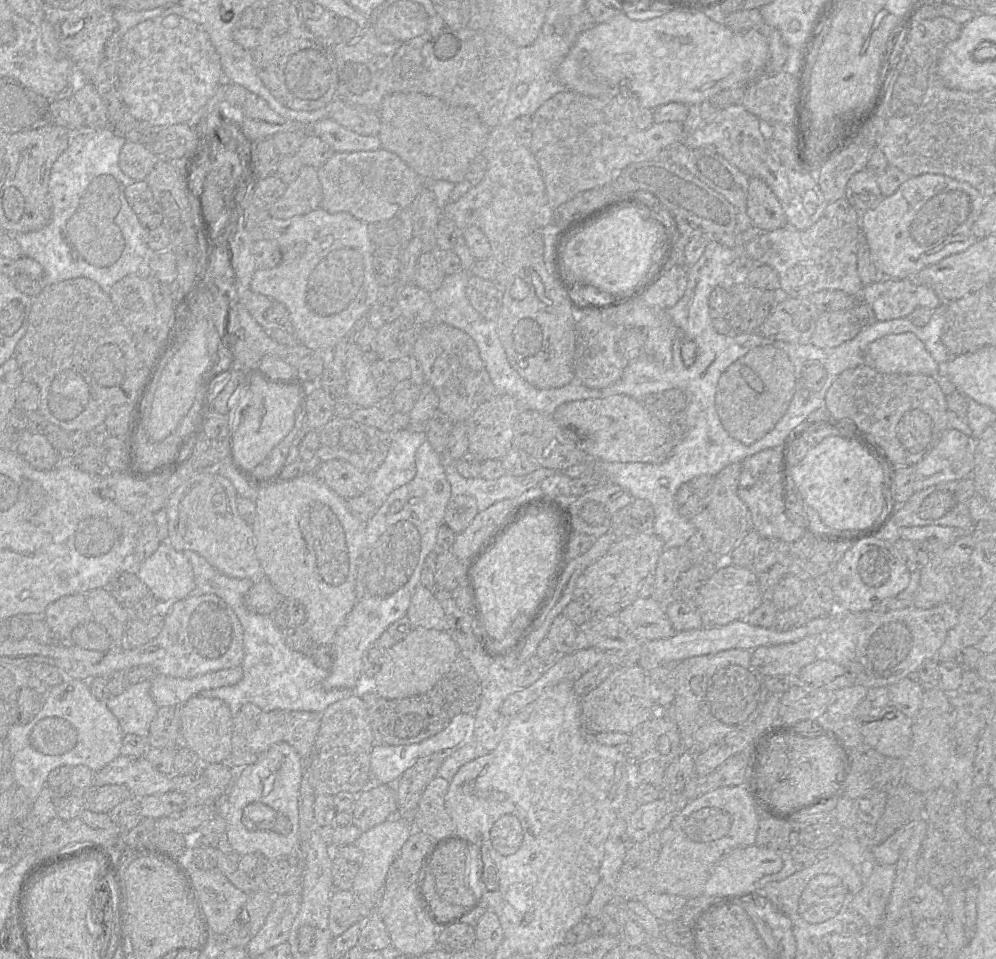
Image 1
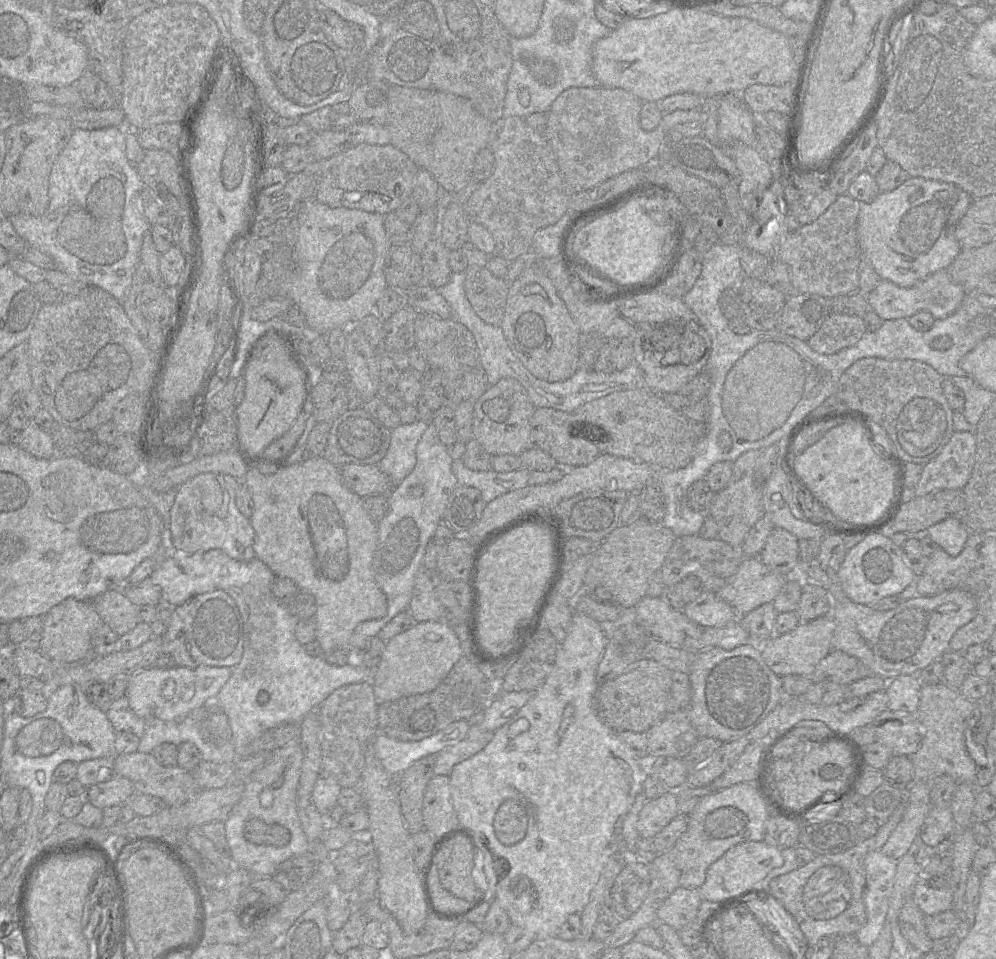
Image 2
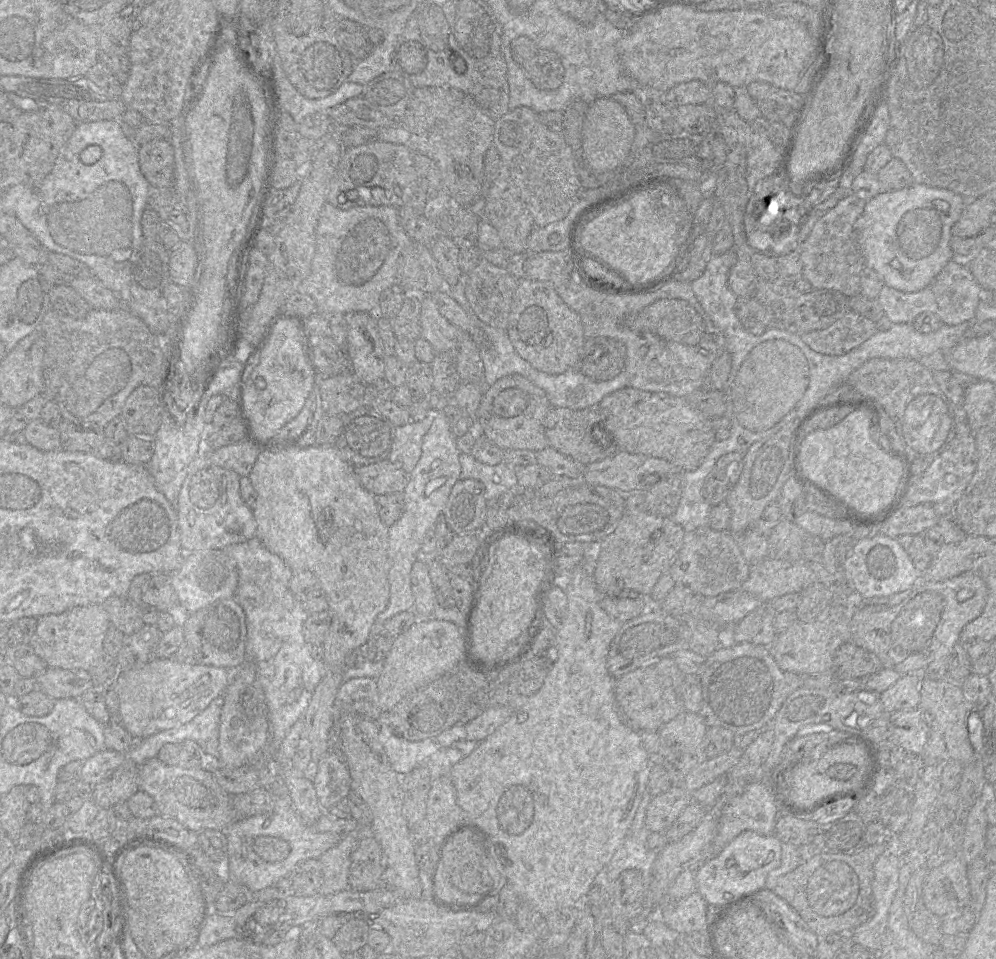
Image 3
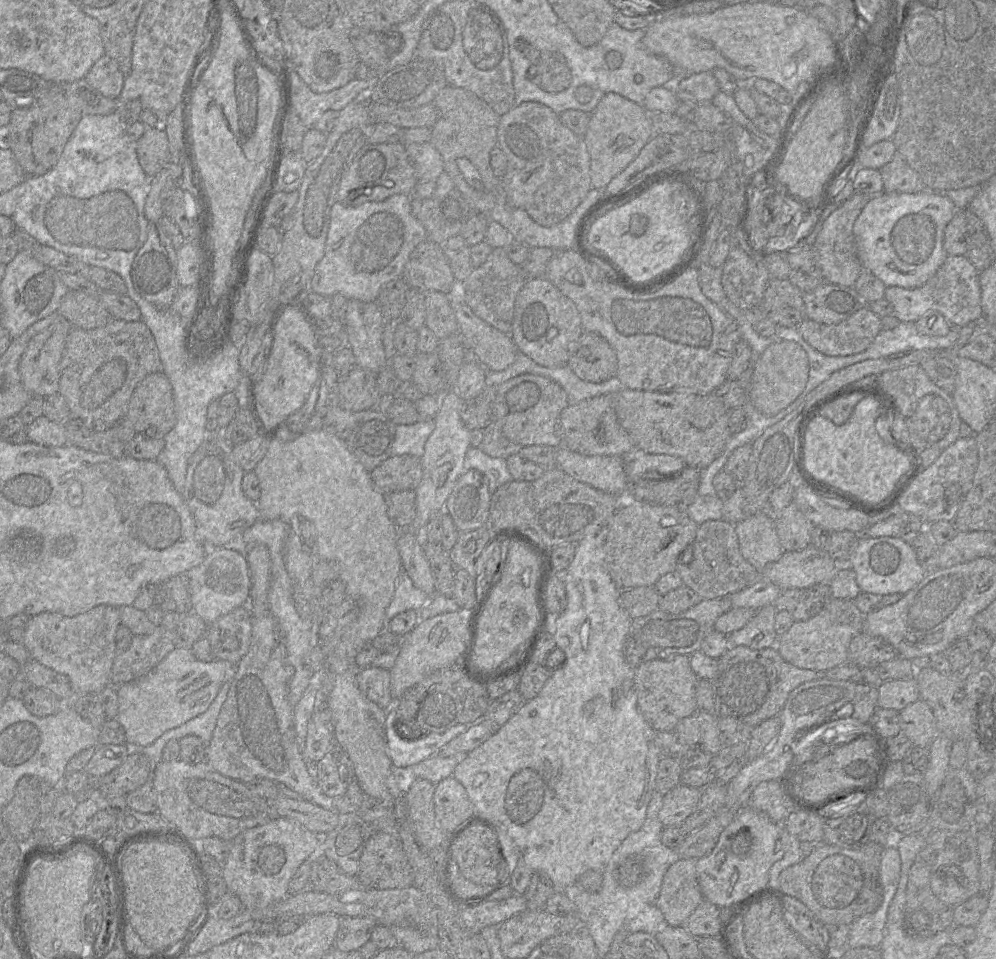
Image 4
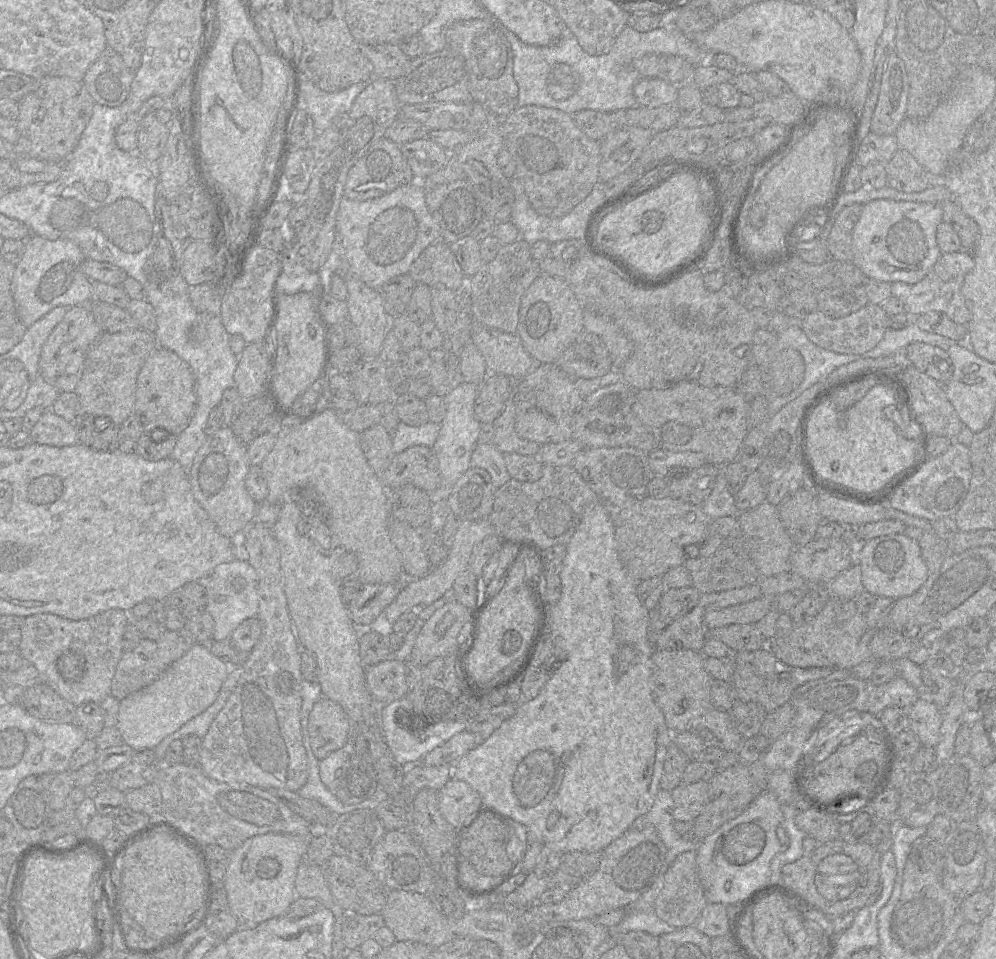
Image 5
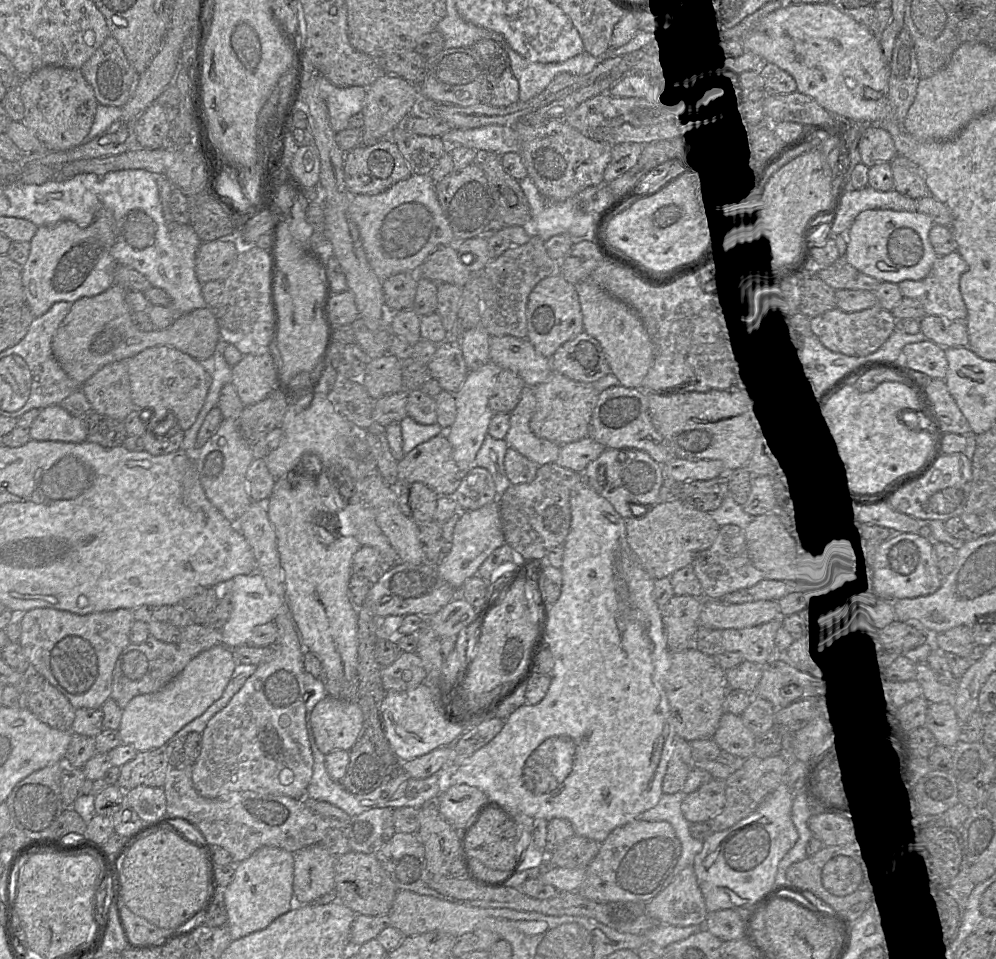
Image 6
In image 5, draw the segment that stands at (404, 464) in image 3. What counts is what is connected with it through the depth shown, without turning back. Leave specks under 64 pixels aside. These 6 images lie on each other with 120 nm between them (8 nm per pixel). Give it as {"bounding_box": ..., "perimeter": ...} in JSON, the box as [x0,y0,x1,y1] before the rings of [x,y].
{"bounding_box":[393,421,440,454],"perimeter":[[[427,421],[420,426],[410,426],[399,422],[393,437],[393,450],[396,454],[412,446],[433,447],[439,431],[440,424],[432,421]]]}

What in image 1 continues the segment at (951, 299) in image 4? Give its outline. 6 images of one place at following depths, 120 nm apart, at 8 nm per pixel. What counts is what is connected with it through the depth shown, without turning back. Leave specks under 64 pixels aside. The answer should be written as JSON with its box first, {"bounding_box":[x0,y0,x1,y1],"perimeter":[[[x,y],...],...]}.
{"bounding_box":[860,278,943,321],"perimeter":[[[884,278],[865,285],[860,298],[870,305],[878,321],[906,318],[916,308],[937,309],[943,304],[935,291],[913,279]]]}

